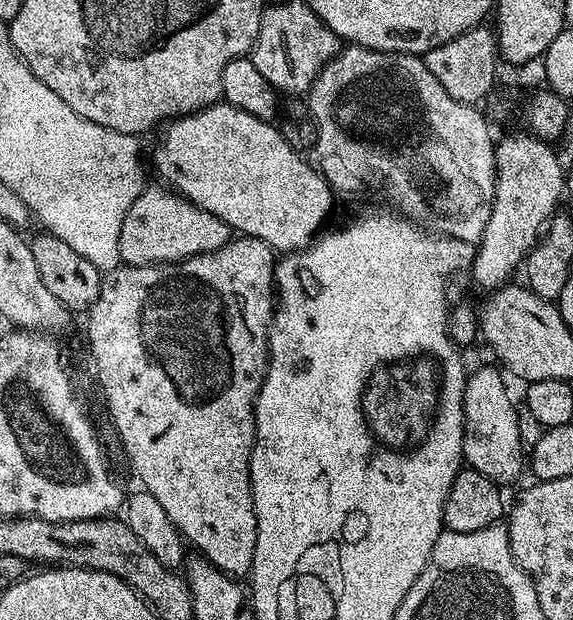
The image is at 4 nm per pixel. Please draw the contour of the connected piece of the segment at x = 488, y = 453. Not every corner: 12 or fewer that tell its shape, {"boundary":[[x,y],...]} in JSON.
{"boundary":[[474,369],[463,459],[506,486],[525,472],[519,412],[504,373]]}

